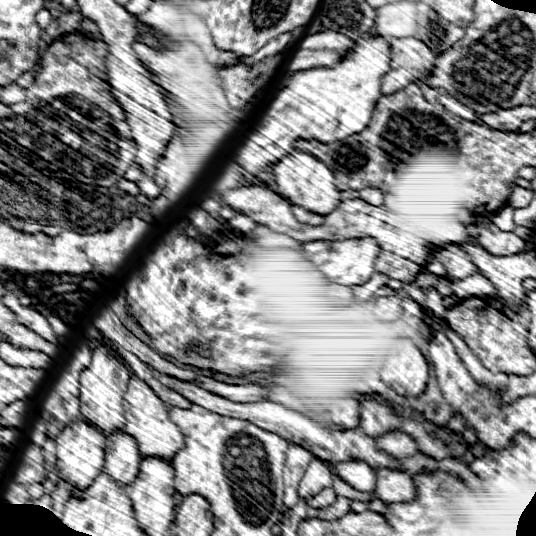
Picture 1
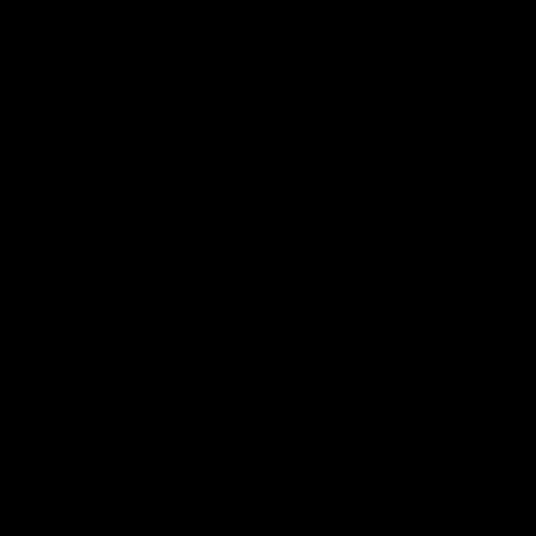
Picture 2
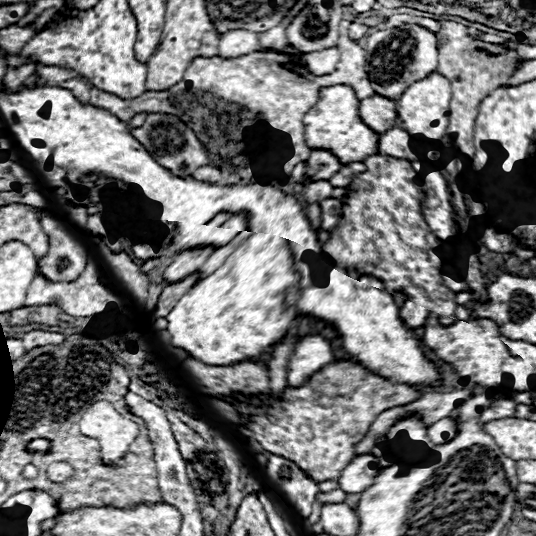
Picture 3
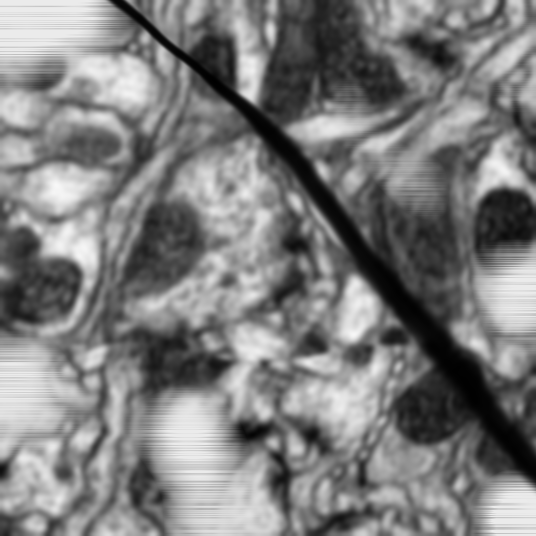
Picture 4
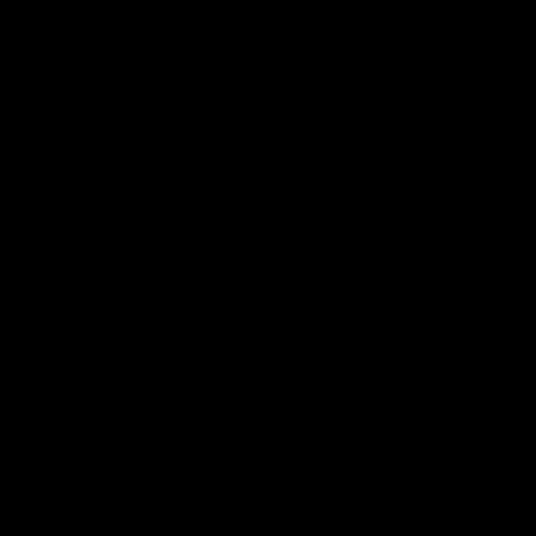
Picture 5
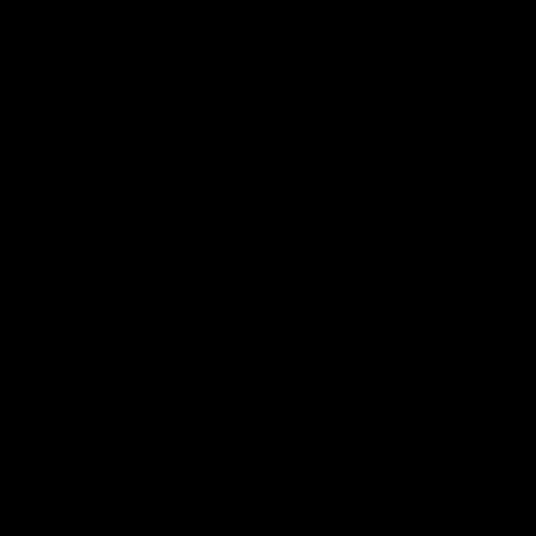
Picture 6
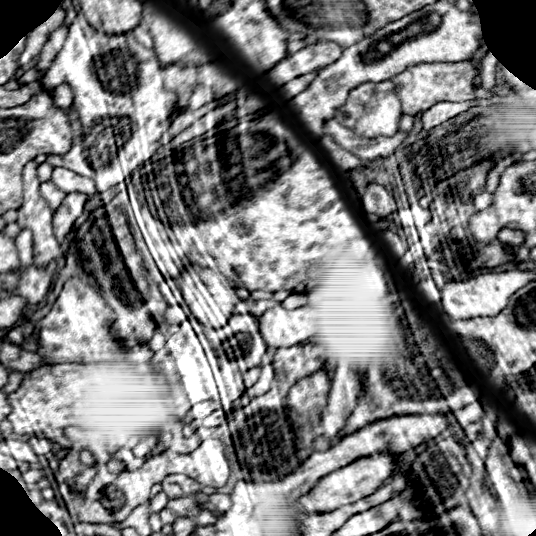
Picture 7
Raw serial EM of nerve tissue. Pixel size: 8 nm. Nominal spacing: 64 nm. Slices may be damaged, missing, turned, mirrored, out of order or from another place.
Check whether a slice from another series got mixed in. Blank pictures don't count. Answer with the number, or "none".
3

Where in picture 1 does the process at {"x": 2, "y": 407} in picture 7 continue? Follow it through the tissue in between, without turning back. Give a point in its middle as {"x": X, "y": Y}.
{"x": 496, "y": 426}

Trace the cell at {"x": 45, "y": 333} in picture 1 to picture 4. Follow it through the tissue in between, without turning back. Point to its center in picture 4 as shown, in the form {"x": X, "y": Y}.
{"x": 201, "y": 6}

